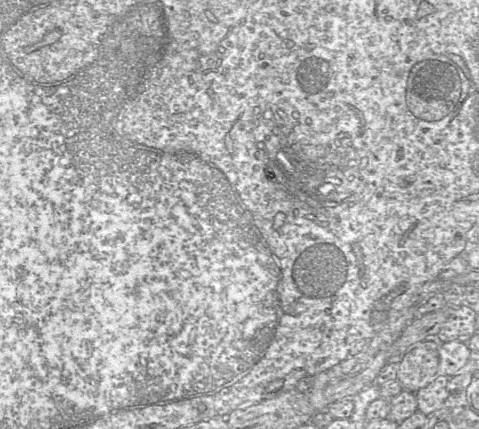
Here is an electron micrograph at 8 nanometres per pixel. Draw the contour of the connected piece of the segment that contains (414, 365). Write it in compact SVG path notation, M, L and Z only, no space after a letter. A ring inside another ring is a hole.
M427 339L423 342L417 343L416 345L412 346L410 349L408 349L404 354L402 354L398 360L390 360L390 361L397 361L398 363L398 370L397 370L397 381L399 381L399 383L402 385L402 387L404 389L408 389L412 392L416 392L419 389L426 387L427 385L429 385L439 374L439 343L436 339Z

